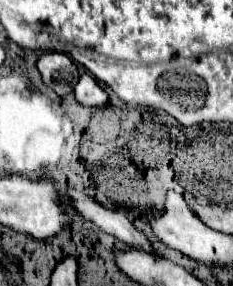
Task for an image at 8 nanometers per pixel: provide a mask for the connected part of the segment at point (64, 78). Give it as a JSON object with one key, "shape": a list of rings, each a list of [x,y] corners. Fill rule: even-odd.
{"shape":[[[49,51],[39,55],[37,69],[43,77],[43,83],[49,89],[53,89],[59,97],[73,93],[73,85],[79,77],[79,71],[77,71],[77,65],[65,53]]]}

